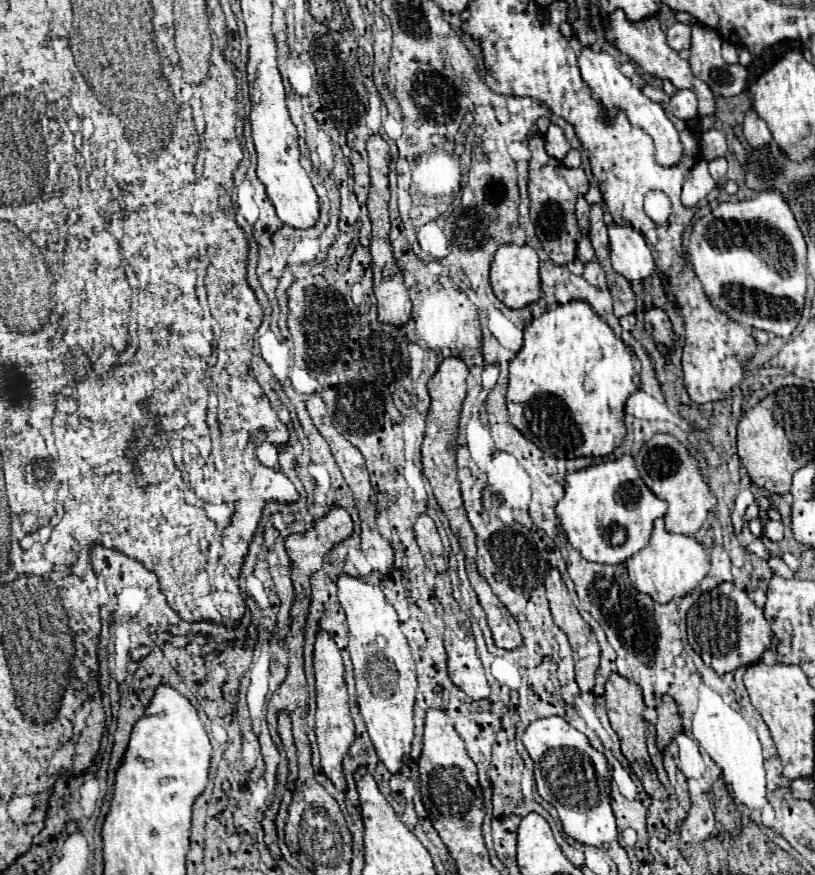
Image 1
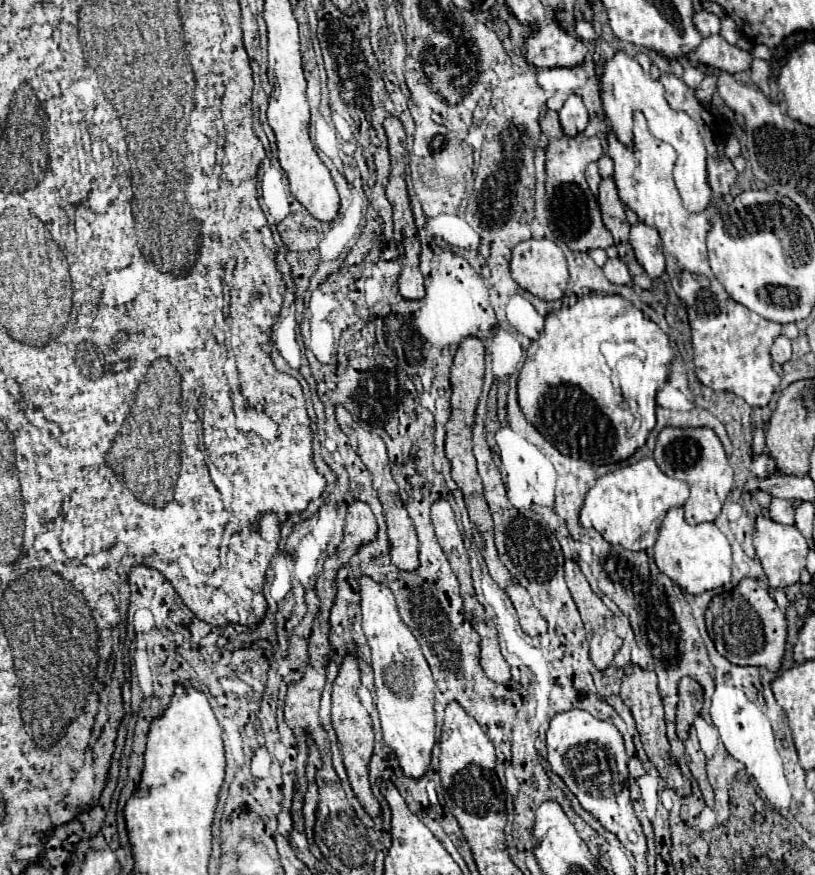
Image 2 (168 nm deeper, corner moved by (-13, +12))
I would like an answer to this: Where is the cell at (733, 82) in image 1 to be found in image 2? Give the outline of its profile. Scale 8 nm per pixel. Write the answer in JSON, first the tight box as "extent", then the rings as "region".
{"extent":[697,34,753,74],"region":[[[719,34],[703,38],[701,46],[697,48],[697,58],[701,62],[709,62],[711,66],[719,70],[727,70],[729,74],[737,74],[741,70],[749,70],[753,56],[751,52],[739,50],[737,46],[729,44]]]}

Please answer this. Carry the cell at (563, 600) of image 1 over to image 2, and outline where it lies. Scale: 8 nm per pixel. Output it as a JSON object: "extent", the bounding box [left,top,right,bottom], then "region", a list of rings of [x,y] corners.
{"extent":[565,560,621,670],"region":[[[565,560],[565,582],[571,590],[583,622],[591,622],[591,662],[597,666],[597,670],[605,670],[611,664],[615,652],[621,648],[621,638],[615,634],[613,628],[615,616],[601,602],[601,598],[593,594],[587,578],[583,576],[575,560]]]}

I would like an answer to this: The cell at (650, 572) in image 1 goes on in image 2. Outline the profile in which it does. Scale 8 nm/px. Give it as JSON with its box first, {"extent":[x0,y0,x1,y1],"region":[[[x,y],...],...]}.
{"extent":[651,508,731,594],"region":[[[671,508],[659,530],[659,538],[651,550],[657,568],[669,576],[681,590],[701,594],[719,588],[731,580],[731,546],[713,522],[689,526],[681,508]]]}

